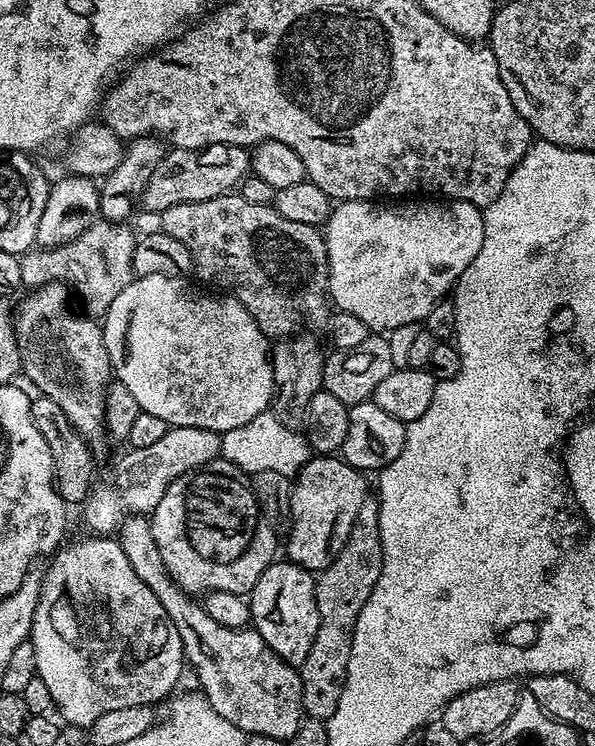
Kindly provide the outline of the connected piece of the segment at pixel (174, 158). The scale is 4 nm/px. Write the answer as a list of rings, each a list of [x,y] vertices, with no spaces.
[[[209,144],[208,147],[172,148],[165,151],[161,164],[150,176],[149,184],[145,186],[142,195],[143,211],[162,213],[170,210],[170,206],[178,206],[182,202],[206,202],[210,198],[227,196],[235,193],[240,184],[250,175],[252,157],[249,149],[243,144]]]

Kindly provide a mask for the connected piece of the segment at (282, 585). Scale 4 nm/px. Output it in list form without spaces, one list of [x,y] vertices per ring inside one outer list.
[[[273,562],[258,578],[251,590],[251,627],[290,665],[299,666],[306,662],[310,646],[314,646],[314,634],[318,634],[318,602],[316,601],[316,576],[307,568],[291,562]]]

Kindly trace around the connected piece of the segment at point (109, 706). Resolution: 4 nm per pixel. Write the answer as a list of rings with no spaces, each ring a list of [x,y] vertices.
[[[108,534],[84,535],[88,536],[74,541],[73,544],[65,543],[51,557],[51,560],[53,559],[52,566],[48,573],[45,571],[42,576],[38,610],[34,610],[34,622],[30,637],[30,643],[34,646],[36,675],[40,676],[42,682],[46,682],[46,686],[50,689],[50,698],[55,711],[57,713],[60,711],[59,719],[65,725],[67,725],[66,723],[73,724],[74,727],[81,728],[81,730],[91,728],[94,722],[98,722],[98,718],[102,718],[102,714],[110,714],[110,710],[126,710],[126,706],[142,706],[143,704],[159,705],[158,702],[163,696],[168,698],[173,695],[172,687],[179,682],[180,675],[186,672],[182,638],[178,634],[178,630],[174,630],[174,622],[170,622],[166,610],[162,610],[162,602],[158,602],[158,598],[154,598],[150,586],[146,586],[146,582],[142,582],[142,578],[138,578],[138,574],[134,574],[134,569],[130,566],[130,561],[126,559],[126,554],[122,554],[119,539]]]

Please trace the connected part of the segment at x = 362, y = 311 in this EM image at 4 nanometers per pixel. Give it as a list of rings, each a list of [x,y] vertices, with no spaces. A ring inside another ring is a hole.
[[[416,198],[411,202],[342,200],[331,209],[328,221],[323,225],[322,235],[328,251],[328,295],[331,303],[341,312],[355,314],[360,321],[366,322],[369,330],[383,330],[389,334],[396,327],[406,326],[407,323],[424,322],[435,304],[445,299],[453,291],[456,280],[462,274],[462,270],[466,270],[466,266],[470,266],[470,262],[474,262],[474,258],[478,258],[478,250],[482,250],[484,214],[482,209],[470,202],[447,198]]]

